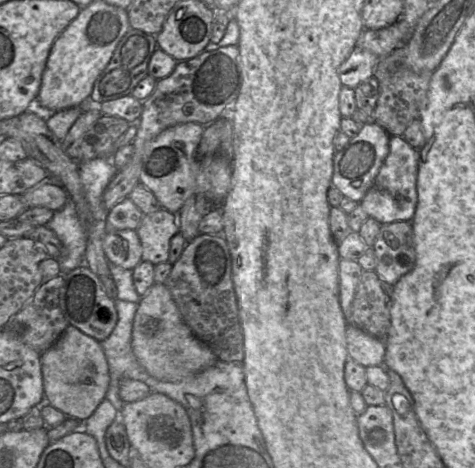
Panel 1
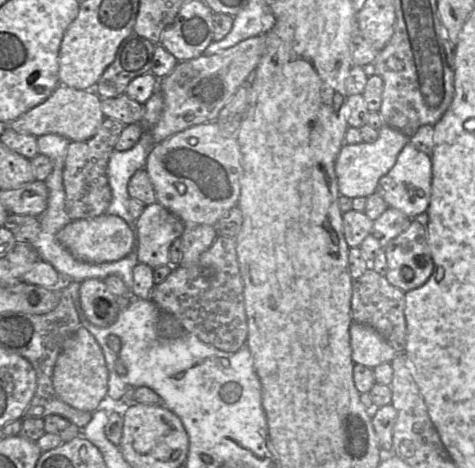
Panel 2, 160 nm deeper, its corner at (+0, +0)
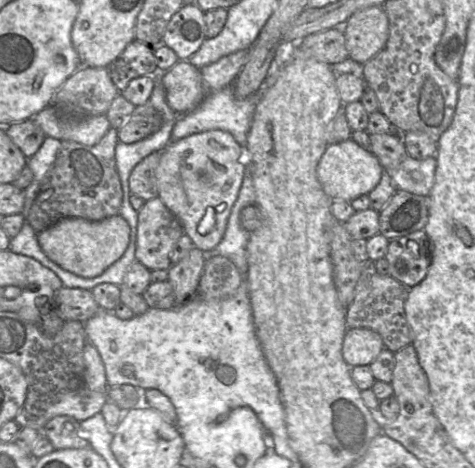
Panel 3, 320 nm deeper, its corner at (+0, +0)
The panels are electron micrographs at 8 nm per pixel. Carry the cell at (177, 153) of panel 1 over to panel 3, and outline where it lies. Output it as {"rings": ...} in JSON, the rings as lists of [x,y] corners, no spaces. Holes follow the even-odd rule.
{"rings":[[[209,130],[171,141],[162,151],[156,170],[158,197],[181,223],[184,234],[202,251],[210,251],[222,240],[232,207],[245,174],[245,148],[227,131]]]}

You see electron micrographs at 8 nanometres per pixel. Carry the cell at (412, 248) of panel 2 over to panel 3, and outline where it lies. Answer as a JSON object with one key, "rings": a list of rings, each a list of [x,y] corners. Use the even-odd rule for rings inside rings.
{"rings":[[[418,230],[390,240],[385,258],[389,262],[390,275],[407,288],[412,288],[421,283],[428,273],[432,261],[430,239],[424,230]]]}

